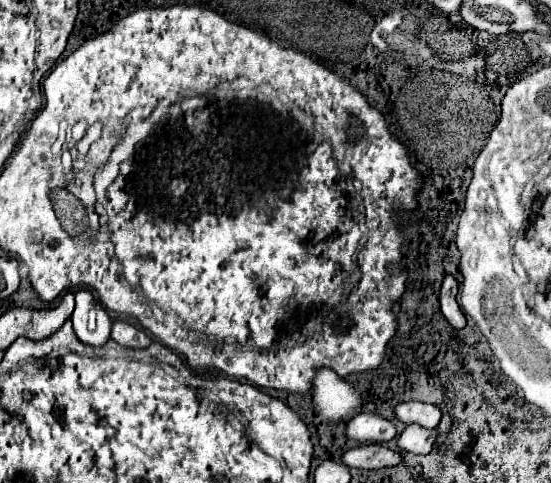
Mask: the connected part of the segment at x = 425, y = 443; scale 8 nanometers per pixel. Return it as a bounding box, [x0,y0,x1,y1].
[396,426,436,454]

